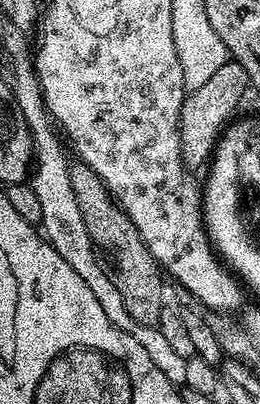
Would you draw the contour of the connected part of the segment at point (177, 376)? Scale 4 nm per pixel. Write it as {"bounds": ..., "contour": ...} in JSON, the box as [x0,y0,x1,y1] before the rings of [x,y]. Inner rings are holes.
{"bounds":[27,111,187,387],"contour":[[[40,111],[35,115],[34,113],[28,114],[27,126],[31,136],[33,158],[29,183],[33,187],[33,191],[37,191],[37,200],[41,202],[41,219],[43,220],[41,232],[43,236],[47,238],[53,251],[57,251],[57,255],[61,255],[61,259],[65,259],[65,263],[69,263],[69,267],[73,267],[73,271],[77,271],[77,275],[81,275],[81,280],[89,286],[89,291],[93,291],[97,303],[101,303],[105,315],[109,315],[109,319],[114,325],[121,327],[121,331],[133,335],[133,339],[137,339],[137,343],[141,343],[141,347],[145,347],[149,359],[153,359],[153,363],[157,363],[161,375],[165,375],[165,379],[169,379],[169,383],[173,383],[176,387],[185,386],[187,358],[177,355],[177,351],[173,351],[173,346],[166,341],[165,335],[161,335],[161,331],[156,326],[137,323],[137,319],[133,319],[133,315],[129,315],[129,311],[125,311],[125,303],[121,299],[120,293],[117,292],[117,287],[113,287],[113,283],[109,283],[109,275],[105,275],[105,271],[99,266],[95,248],[89,239],[89,230],[85,228],[85,219],[81,219],[81,207],[77,207],[77,195],[73,195],[69,160],[67,161],[67,155],[59,143],[61,139],[57,134],[56,124],[52,121],[50,113]]]}

